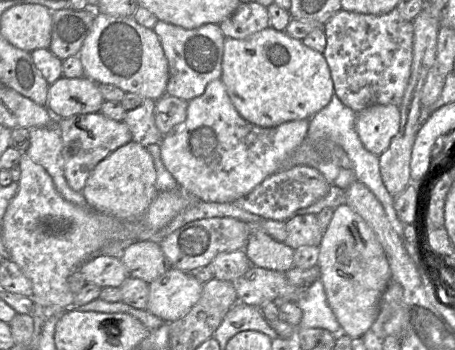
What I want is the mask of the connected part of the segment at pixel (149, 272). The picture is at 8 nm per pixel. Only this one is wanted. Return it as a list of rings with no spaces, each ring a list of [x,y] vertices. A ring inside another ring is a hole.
[[[140,240],[129,245],[120,255],[128,275],[147,283],[162,276],[169,268],[157,240]]]

